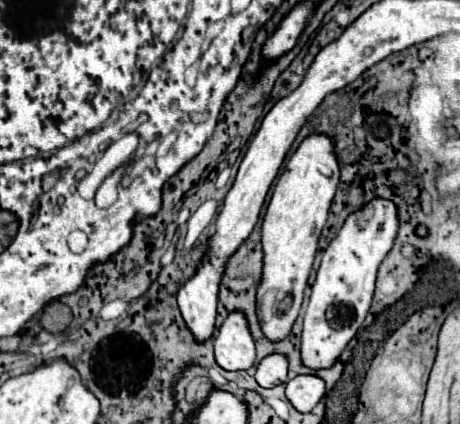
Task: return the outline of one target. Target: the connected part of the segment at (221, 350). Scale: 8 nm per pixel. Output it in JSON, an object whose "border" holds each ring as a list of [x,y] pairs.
{"border":[[[230,314],[214,340],[214,358],[222,370],[248,370],[256,362],[254,340],[244,314]]]}

